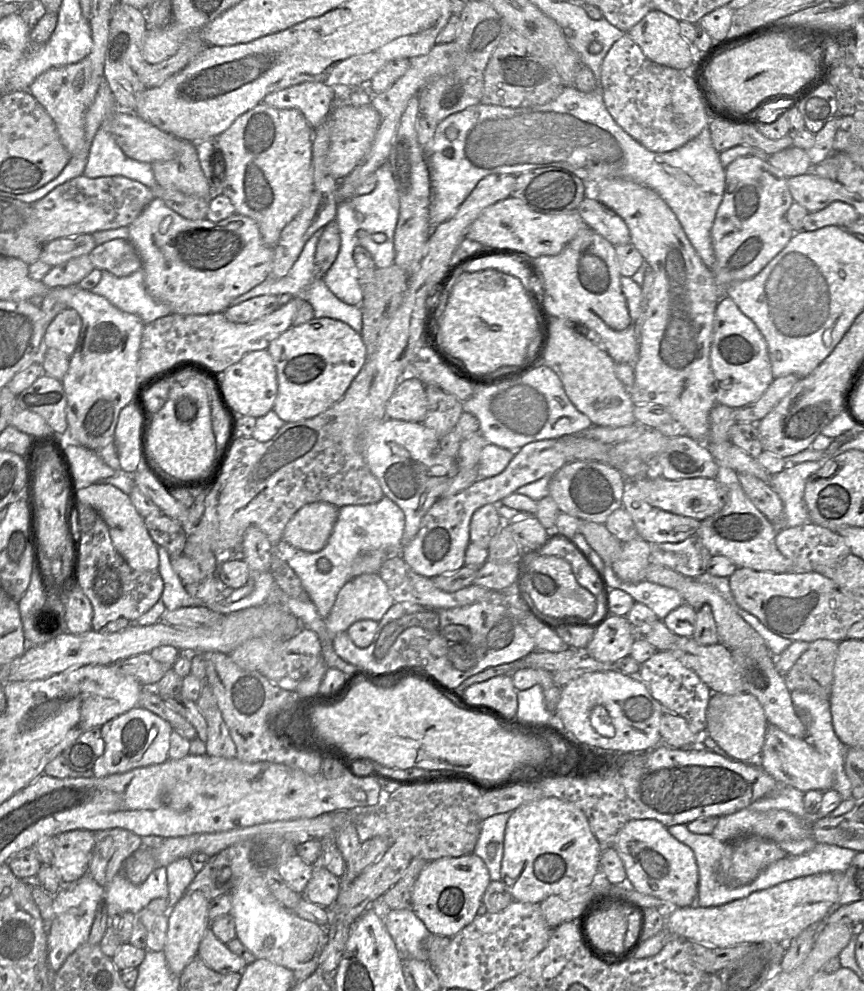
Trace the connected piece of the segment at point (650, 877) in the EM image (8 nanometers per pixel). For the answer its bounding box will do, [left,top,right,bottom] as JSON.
[612,820,699,907]

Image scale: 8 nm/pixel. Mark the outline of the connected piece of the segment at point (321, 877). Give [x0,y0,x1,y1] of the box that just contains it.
[301,867,340,909]

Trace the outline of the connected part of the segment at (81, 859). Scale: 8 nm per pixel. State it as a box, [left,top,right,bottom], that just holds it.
[51,830,94,884]

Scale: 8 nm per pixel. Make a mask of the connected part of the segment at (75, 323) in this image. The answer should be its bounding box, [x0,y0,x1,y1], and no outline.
[44,308,82,357]

